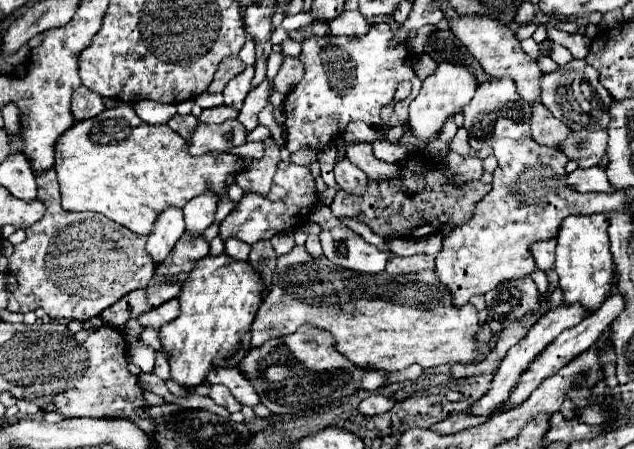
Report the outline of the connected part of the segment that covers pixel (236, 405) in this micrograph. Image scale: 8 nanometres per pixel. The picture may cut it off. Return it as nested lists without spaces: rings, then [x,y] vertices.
[[[210,386],[210,394],[208,394],[216,404],[224,406],[228,412],[238,412],[242,408],[242,404],[232,396],[228,394],[228,388],[226,386]]]

